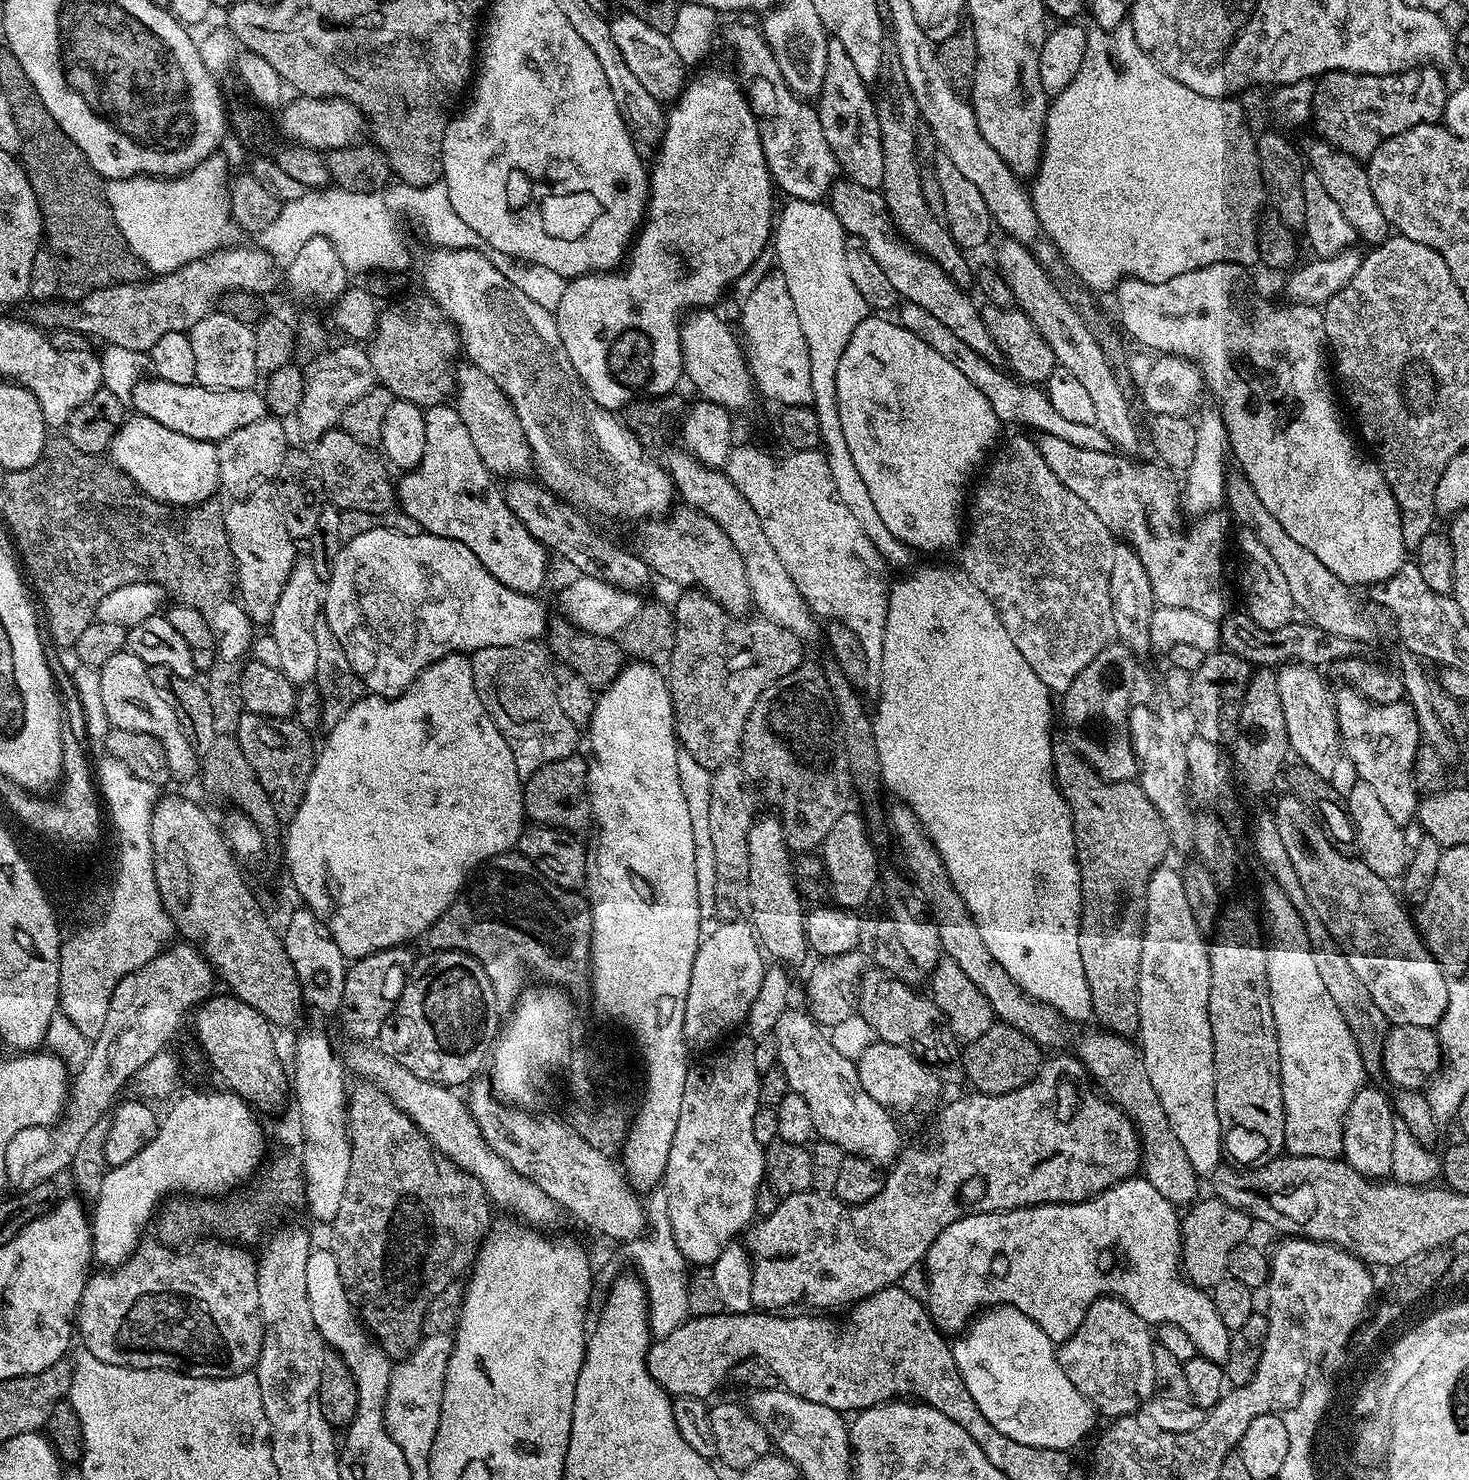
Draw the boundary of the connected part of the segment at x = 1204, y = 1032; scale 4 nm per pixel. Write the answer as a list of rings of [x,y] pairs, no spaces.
[[[1161,866],[1148,879],[1148,889],[1144,895],[1144,933],[1142,934],[1142,962],[1138,974],[1138,1018],[1140,1031],[1138,1033],[1138,1047],[1144,1053],[1146,1074],[1150,1074],[1150,1083],[1154,1086],[1154,1094],[1158,1094],[1158,1102],[1162,1102],[1162,1110],[1166,1110],[1166,1118],[1170,1118],[1170,1130],[1174,1138],[1178,1138],[1178,1146],[1186,1150],[1186,1158],[1190,1158],[1190,1166],[1200,1178],[1211,1177],[1212,1173],[1222,1164],[1222,1141],[1220,1139],[1220,1123],[1218,1110],[1214,1102],[1214,1038],[1210,1030],[1208,1017],[1208,1003],[1210,1002],[1210,958],[1208,957],[1209,941],[1200,932],[1194,917],[1190,914],[1189,903],[1186,902],[1183,878],[1179,871],[1169,866]]]

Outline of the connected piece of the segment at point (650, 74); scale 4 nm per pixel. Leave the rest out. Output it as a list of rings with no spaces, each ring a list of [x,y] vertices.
[[[621,11],[619,15],[611,17],[610,34],[613,35],[626,66],[630,66],[631,72],[638,77],[638,82],[642,82],[642,86],[646,86],[648,93],[656,100],[675,101],[684,91],[686,65],[678,58],[667,32],[659,32],[654,30],[654,26],[646,26],[642,18],[634,18],[634,14],[629,12]]]

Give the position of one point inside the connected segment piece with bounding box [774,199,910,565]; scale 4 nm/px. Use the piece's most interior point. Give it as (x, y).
(809, 240)

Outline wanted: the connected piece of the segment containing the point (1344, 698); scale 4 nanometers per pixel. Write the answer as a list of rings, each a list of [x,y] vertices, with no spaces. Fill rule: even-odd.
[[[1340,686],[1335,689],[1334,703],[1336,709],[1337,730],[1340,732],[1340,739],[1342,741],[1342,752],[1348,760],[1352,763],[1352,768],[1357,773],[1355,774],[1359,780],[1366,782],[1372,789],[1374,789],[1374,795],[1379,798],[1384,807],[1390,814],[1390,818],[1394,818],[1394,822],[1398,822],[1401,826],[1408,826],[1408,823],[1415,821],[1418,816],[1418,809],[1422,796],[1417,791],[1415,784],[1415,755],[1418,754],[1418,750],[1422,743],[1422,733],[1419,728],[1419,718],[1415,716],[1415,707],[1412,704],[1408,705],[1408,702],[1401,702],[1398,704],[1372,704],[1362,694],[1358,694],[1353,688],[1347,686]]]

